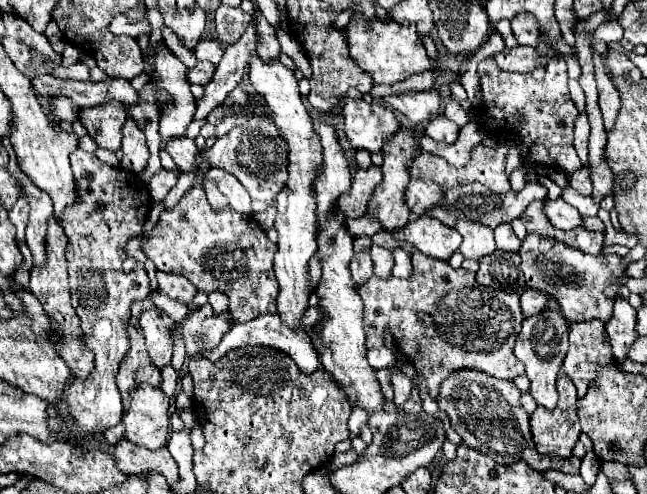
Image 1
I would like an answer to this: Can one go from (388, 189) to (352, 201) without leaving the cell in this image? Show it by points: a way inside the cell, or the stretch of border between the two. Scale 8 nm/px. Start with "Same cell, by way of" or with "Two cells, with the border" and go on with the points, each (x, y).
Two cells, with the border (365, 216), (367, 204), (373, 199), (374, 189), (382, 182), (383, 179), (381, 167)

